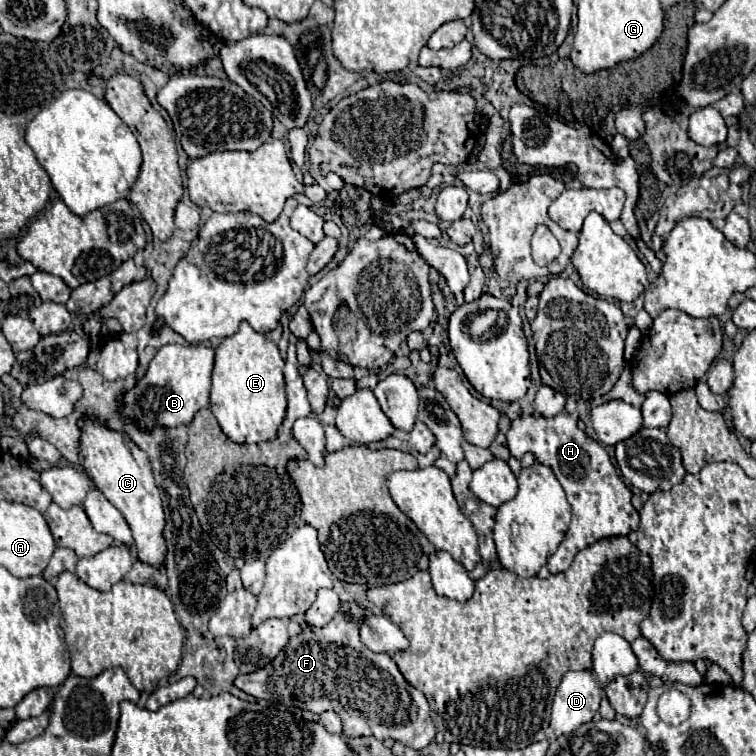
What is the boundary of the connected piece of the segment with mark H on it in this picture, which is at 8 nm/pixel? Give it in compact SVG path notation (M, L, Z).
M558 414L556 418L542 416L520 416L512 422L506 434L510 454L522 458L526 452L534 452L536 460L550 466L560 480L568 502L572 506L570 528L560 542L558 550L548 560L548 570L552 574L568 570L574 556L586 546L608 538L608 536L628 536L638 530L640 516L632 506L632 492L618 476L608 452L590 436L586 436L578 426L576 418L570 414Z

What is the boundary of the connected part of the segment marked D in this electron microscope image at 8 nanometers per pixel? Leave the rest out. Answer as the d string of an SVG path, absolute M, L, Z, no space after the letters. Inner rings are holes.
M588 670L566 672L558 684L550 712L554 734L560 738L590 722L598 712L600 698L600 688Z

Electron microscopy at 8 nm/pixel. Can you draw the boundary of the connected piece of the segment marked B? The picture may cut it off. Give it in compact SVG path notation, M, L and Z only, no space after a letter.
M166 344L162 346L150 362L146 376L124 394L122 412L136 420L140 428L152 426L180 426L190 424L194 414L208 408L210 400L214 348L202 344Z

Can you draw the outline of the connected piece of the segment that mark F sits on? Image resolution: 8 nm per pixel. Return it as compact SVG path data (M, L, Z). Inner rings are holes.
M346 604L342 608L352 612L354 618L350 622L344 618L344 610L340 610L320 630L302 626L302 632L292 636L270 664L252 674L238 674L234 686L254 698L304 708L314 714L334 710L342 718L346 738L376 736L380 740L398 740L414 750L426 748L434 740L436 728L424 694L416 688L410 690L410 684L388 654L372 652L360 642L356 626L364 610L358 604Z

